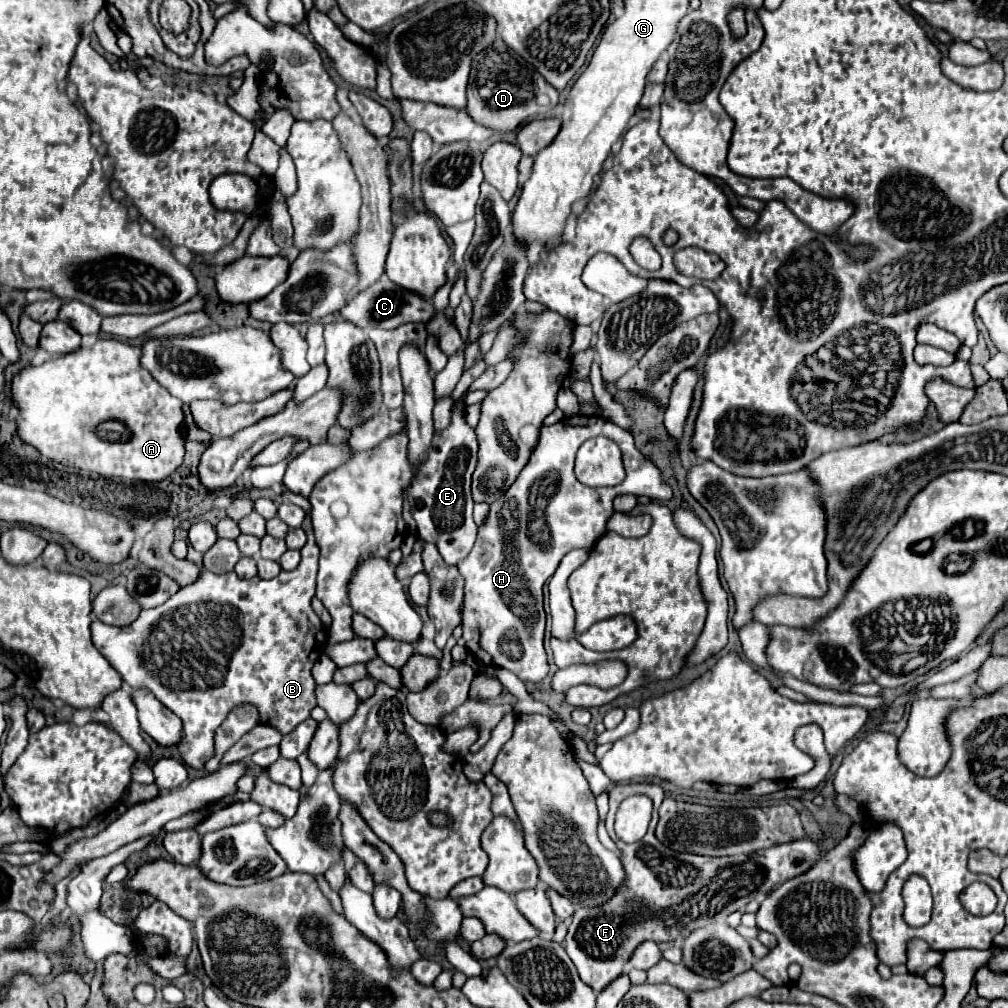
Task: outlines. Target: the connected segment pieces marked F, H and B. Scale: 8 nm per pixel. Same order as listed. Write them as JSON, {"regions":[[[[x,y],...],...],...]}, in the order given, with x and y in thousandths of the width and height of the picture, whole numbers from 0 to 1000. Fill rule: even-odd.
{"regions":[[[[645,776],[614,777],[604,785],[602,824],[612,836],[612,840],[618,844],[616,852],[622,866],[620,880],[608,892],[604,892],[600,900],[572,902],[561,930],[561,943],[570,955],[576,973],[582,975],[591,986],[618,965],[618,957],[636,934],[668,934],[680,926],[703,918],[713,908],[717,914],[721,908],[737,902],[743,894],[747,894],[757,878],[767,880],[771,876],[787,872],[801,864],[813,852],[813,840],[803,832],[767,838],[745,848],[697,850],[686,846],[672,846],[660,840],[650,830],[656,795],[656,781]],[[631,786],[646,791],[647,811],[642,828],[636,834],[618,836],[608,822],[610,807],[614,803],[614,797]]],[[[570,412],[561,414],[555,420],[537,424],[537,436],[527,449],[523,463],[517,467],[513,477],[501,487],[499,493],[487,499],[485,509],[475,521],[473,537],[467,549],[453,561],[455,568],[461,574],[461,602],[459,602],[459,634],[461,638],[467,636],[467,626],[475,630],[475,642],[485,650],[477,656],[483,660],[499,662],[503,666],[513,668],[517,676],[539,676],[545,668],[543,648],[539,644],[539,628],[541,628],[541,606],[539,606],[539,580],[551,568],[555,557],[568,545],[574,543],[588,543],[592,535],[602,527],[602,517],[609,509],[608,496],[616,489],[628,489],[632,493],[640,491],[646,495],[662,497],[666,495],[666,483],[658,479],[654,465],[644,459],[628,441],[626,430],[612,424],[610,420],[594,414],[594,412]],[[600,432],[614,439],[618,447],[618,463],[620,475],[616,481],[610,483],[582,483],[574,479],[568,469],[568,457],[572,445],[586,434]],[[501,527],[511,527],[509,533],[503,533]]],[[[283,485],[279,489],[281,497],[287,497],[287,499],[293,499],[297,501],[305,513],[301,517],[301,527],[305,529],[305,539],[303,543],[299,545],[299,559],[295,561],[295,564],[291,566],[279,566],[275,572],[263,576],[263,574],[257,574],[257,572],[249,572],[249,574],[237,574],[231,566],[229,568],[221,568],[221,570],[213,570],[209,566],[201,566],[199,568],[199,574],[195,574],[195,578],[189,578],[188,582],[180,582],[170,594],[166,594],[160,602],[154,602],[154,604],[148,604],[148,606],[142,606],[136,616],[132,616],[130,620],[126,622],[110,622],[110,620],[104,620],[100,618],[98,614],[92,616],[90,620],[90,632],[92,632],[92,640],[96,642],[96,646],[120,668],[122,676],[126,676],[132,684],[138,684],[138,682],[146,682],[166,703],[170,703],[180,715],[182,715],[182,731],[180,735],[176,737],[176,743],[178,743],[178,749],[180,753],[184,755],[184,759],[191,761],[191,763],[201,763],[203,757],[213,749],[213,723],[225,713],[227,705],[237,701],[237,699],[251,699],[255,701],[255,707],[257,707],[257,717],[259,719],[267,719],[267,721],[273,721],[279,729],[287,729],[299,715],[307,713],[307,707],[309,703],[314,699],[313,695],[313,674],[309,670],[309,664],[311,660],[314,658],[314,654],[320,650],[322,642],[324,642],[324,624],[320,622],[318,614],[313,610],[313,606],[309,604],[309,594],[313,592],[313,570],[314,570],[314,557],[316,557],[316,541],[313,537],[313,529],[311,529],[311,521],[309,521],[309,499],[305,497],[305,493],[297,491],[297,489],[291,489],[287,485]]]]}

